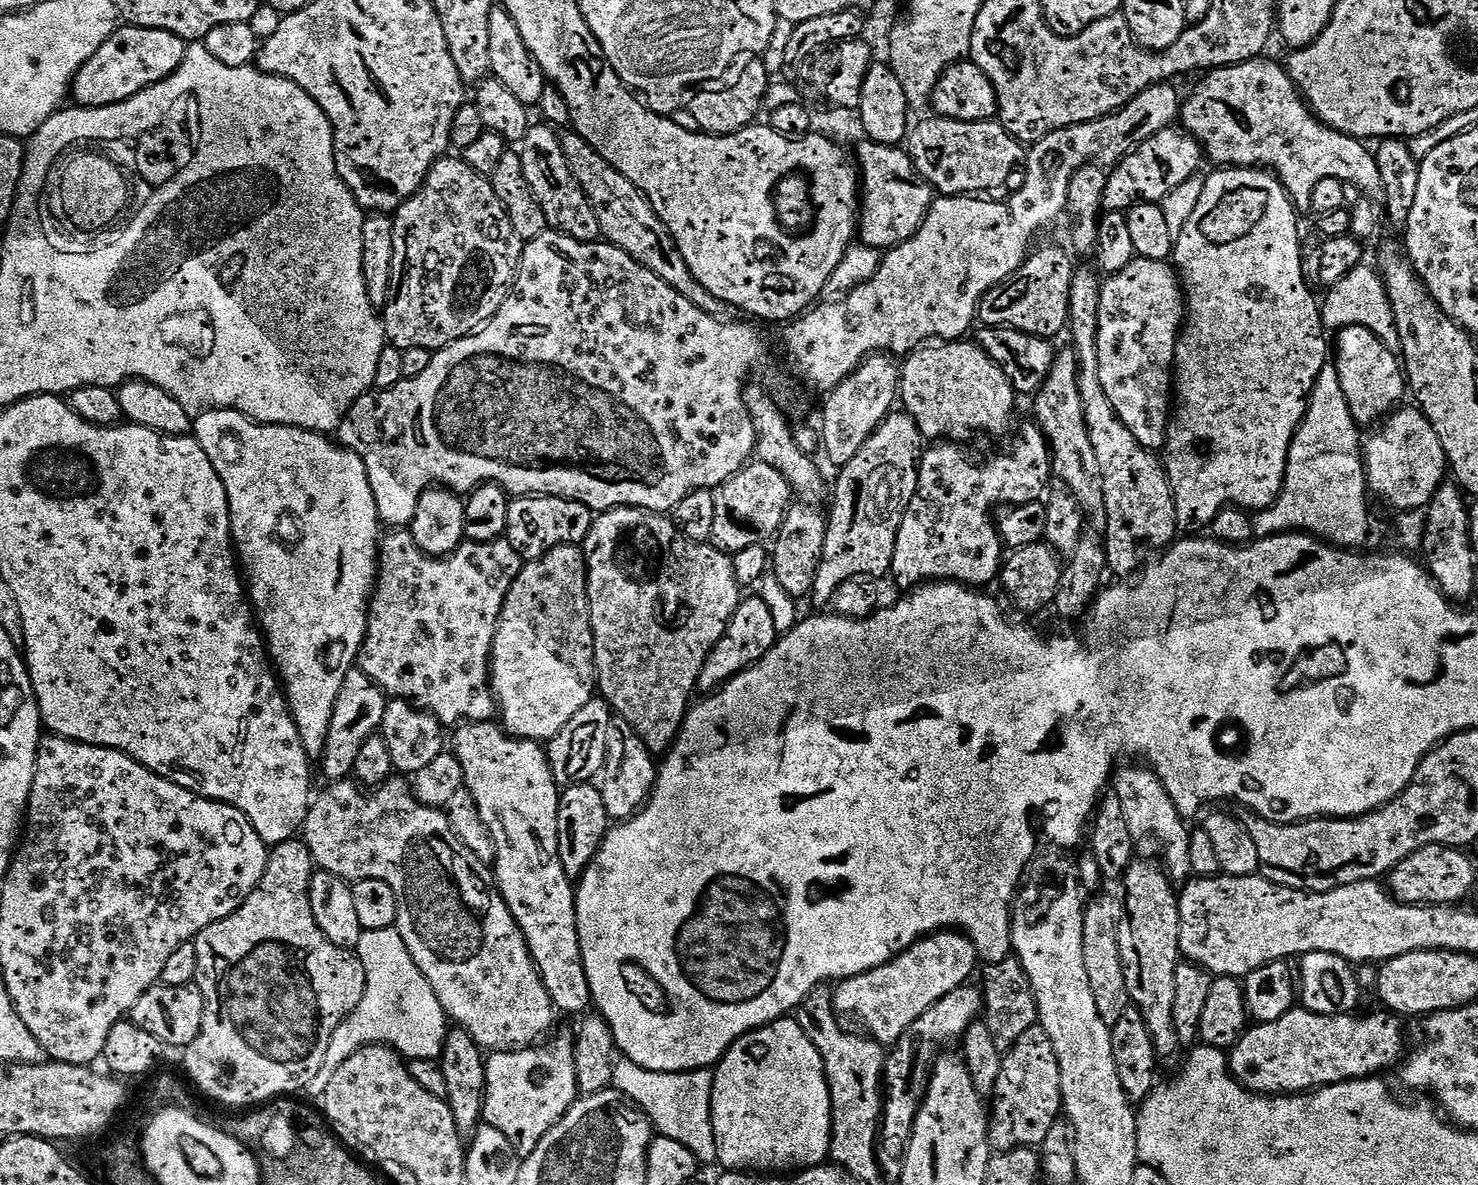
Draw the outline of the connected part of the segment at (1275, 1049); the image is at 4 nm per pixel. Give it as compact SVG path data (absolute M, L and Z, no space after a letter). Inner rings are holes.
M1293 1010L1273 1024L1256 1024L1249 1027L1239 1044L1231 1049L1228 1056L1230 1075L1253 1094L1280 1098L1285 1094L1307 1094L1318 1088L1329 1088L1343 1080L1362 1080L1384 1074L1380 1072L1396 1063L1399 1065L1405 1056L1401 1017L1383 1015L1364 1016L1359 1020L1356 1014L1318 1016Z

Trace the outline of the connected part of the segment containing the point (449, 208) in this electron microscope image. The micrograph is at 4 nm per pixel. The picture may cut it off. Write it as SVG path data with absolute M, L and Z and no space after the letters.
M441 159L440 163L433 168L432 173L428 175L424 185L420 187L420 191L416 193L414 197L415 203L420 203L420 213L417 214L416 221L405 232L397 231L392 238L392 281L386 293L388 305L384 308L382 323L387 343L403 353L414 351L416 348L420 351L437 352L448 350L453 345L459 345L460 341L476 335L481 328L496 318L498 310L502 310L502 306L507 302L509 292L512 291L514 256L508 253L508 244L504 241L505 233L502 228L502 233L500 233L500 228L496 225L497 213L495 211L492 213L488 209L487 202L480 197L480 192L476 189L477 177L473 175L467 164L459 159L457 161L448 159Z

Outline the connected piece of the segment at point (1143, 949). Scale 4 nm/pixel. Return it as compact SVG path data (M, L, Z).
M1136 858L1126 870L1122 881L1124 905L1121 903L1118 908L1116 941L1122 958L1126 994L1134 1008L1140 1011L1138 1016L1152 1038L1152 1047L1164 1057L1171 1054L1172 1046L1177 1043L1172 1010L1176 993L1176 966L1182 960L1182 941L1178 894L1174 888L1172 890L1165 869L1157 864Z

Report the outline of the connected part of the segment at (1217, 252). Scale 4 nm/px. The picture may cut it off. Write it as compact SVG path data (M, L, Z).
M1223 168L1204 180L1204 189L1198 193L1198 206L1194 206L1194 214L1190 214L1186 226L1175 237L1174 267L1186 301L1186 323L1176 342L1174 407L1166 424L1168 441L1164 444L1162 463L1168 473L1176 507L1176 522L1181 529L1211 525L1217 514L1229 506L1259 514L1271 508L1284 489L1286 462L1292 439L1304 420L1308 398L1312 394L1318 374L1330 360L1330 340L1328 344L1322 331L1322 308L1318 300L1312 297L1312 292L1304 281L1304 264L1300 261L1300 232L1296 229L1296 216L1297 209L1292 207L1287 192L1271 171Z

